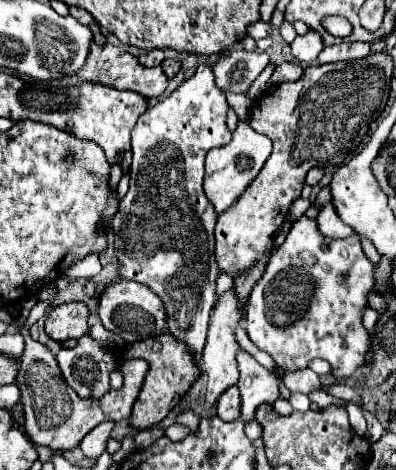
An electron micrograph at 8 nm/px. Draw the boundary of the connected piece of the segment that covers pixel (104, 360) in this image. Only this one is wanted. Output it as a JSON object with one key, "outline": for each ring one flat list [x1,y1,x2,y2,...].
{"outline":[[83,335,73,349,61,349,57,361,65,381,81,397,101,399,109,387,109,375,119,367,117,347,103,347,91,335]]}

